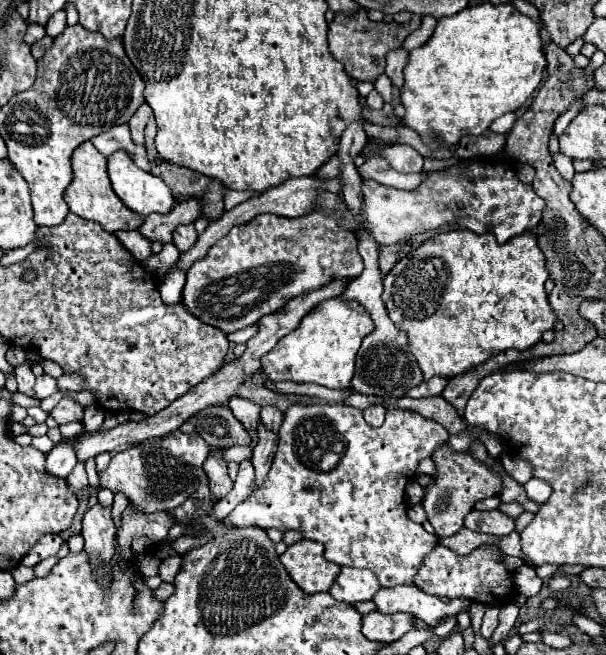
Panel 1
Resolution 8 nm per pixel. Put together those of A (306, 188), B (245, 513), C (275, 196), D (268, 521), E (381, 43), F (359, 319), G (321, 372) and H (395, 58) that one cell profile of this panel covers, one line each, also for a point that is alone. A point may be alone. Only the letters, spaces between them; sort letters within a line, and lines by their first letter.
A C
B D
E
F G
H

